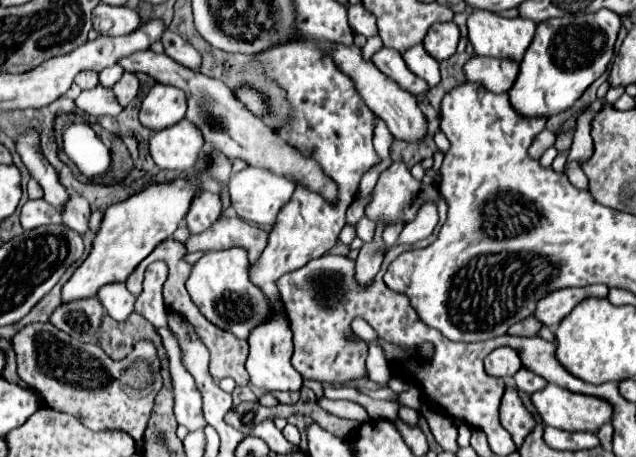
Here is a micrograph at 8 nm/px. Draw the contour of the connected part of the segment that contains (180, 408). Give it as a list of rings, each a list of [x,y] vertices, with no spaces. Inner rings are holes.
[[[160,327],[158,329],[162,343],[166,347],[168,359],[170,359],[170,373],[172,373],[172,383],[174,383],[174,413],[180,425],[184,425],[188,431],[204,429],[208,423],[202,413],[202,395],[196,387],[196,381],[192,375],[188,375],[188,369],[182,363],[182,347],[178,343],[176,333],[172,333],[170,327]]]

